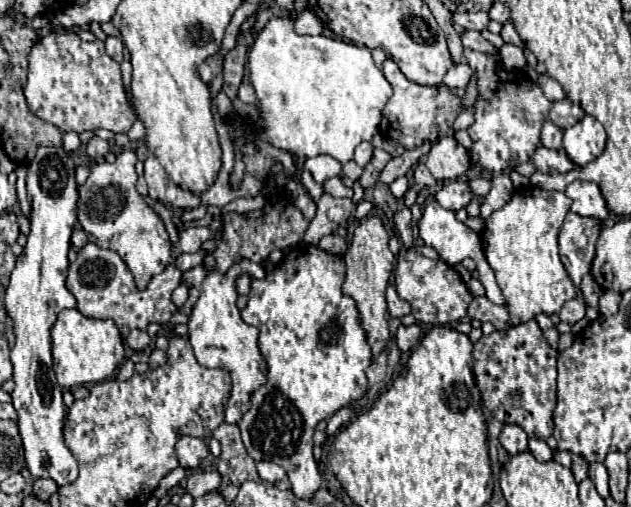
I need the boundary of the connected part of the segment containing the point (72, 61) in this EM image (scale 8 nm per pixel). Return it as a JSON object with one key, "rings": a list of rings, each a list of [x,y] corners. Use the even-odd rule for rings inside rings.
{"rings":[[[71,30],[43,36],[29,54],[29,76],[25,84],[29,108],[61,132],[85,132],[105,128],[113,134],[127,134],[137,120],[135,110],[125,98],[119,64],[105,54],[101,40],[83,42]]]}

